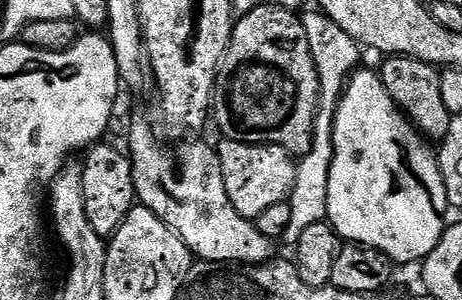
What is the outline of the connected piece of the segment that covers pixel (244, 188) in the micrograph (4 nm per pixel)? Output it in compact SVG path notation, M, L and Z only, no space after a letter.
M223 139L220 144L217 150L221 161L221 173L225 177L225 193L229 193L229 201L233 201L233 209L237 209L241 217L254 221L261 213L265 213L265 209L290 200L297 166L290 151L284 147L273 147L270 143L242 143L232 139Z

